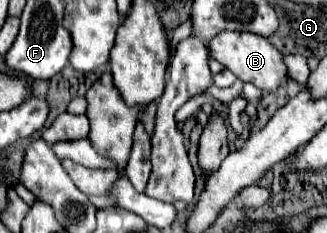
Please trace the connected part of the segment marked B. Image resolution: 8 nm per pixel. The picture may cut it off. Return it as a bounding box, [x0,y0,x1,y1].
[209,31,287,91]

